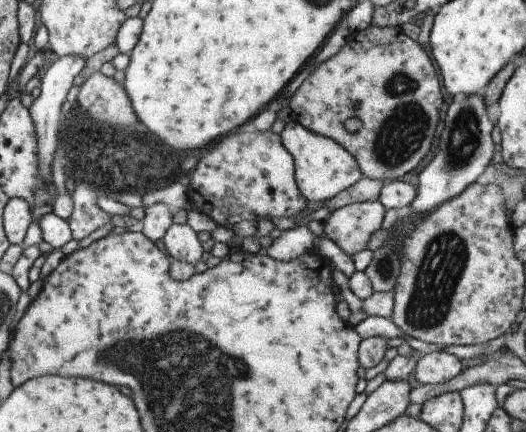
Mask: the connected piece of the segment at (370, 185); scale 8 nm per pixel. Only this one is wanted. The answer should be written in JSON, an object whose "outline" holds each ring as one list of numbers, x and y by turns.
{"outline":[[360,176,358,181,346,189,339,191,331,200,326,202,326,207,332,210,354,202,375,202,378,200,380,188,385,182]]}

